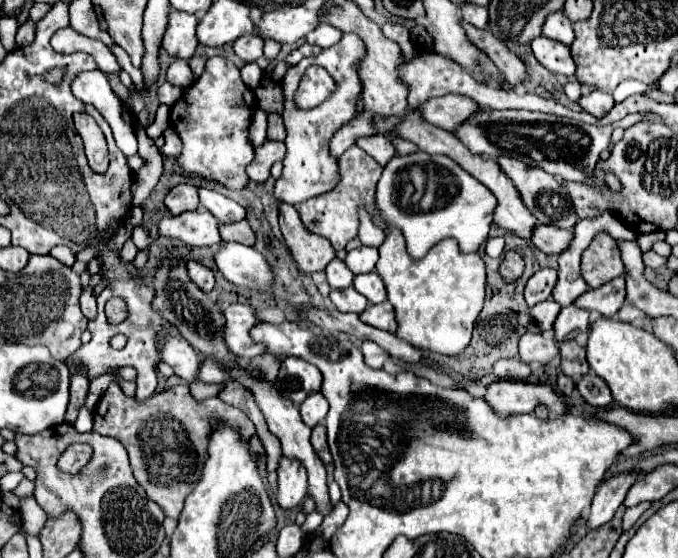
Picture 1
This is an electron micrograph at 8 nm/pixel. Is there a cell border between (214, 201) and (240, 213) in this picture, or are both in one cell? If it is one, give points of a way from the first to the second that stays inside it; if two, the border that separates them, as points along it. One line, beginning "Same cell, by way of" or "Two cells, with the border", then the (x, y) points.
Same cell, by way of (227, 205)

